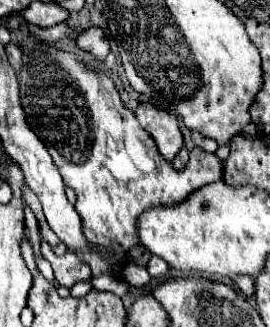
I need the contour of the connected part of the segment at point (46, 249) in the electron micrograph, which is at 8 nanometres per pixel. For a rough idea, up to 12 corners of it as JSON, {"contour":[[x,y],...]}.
{"contour":[[41,239],[41,255],[51,263],[61,287],[89,281],[89,265],[73,251],[55,255]]}

